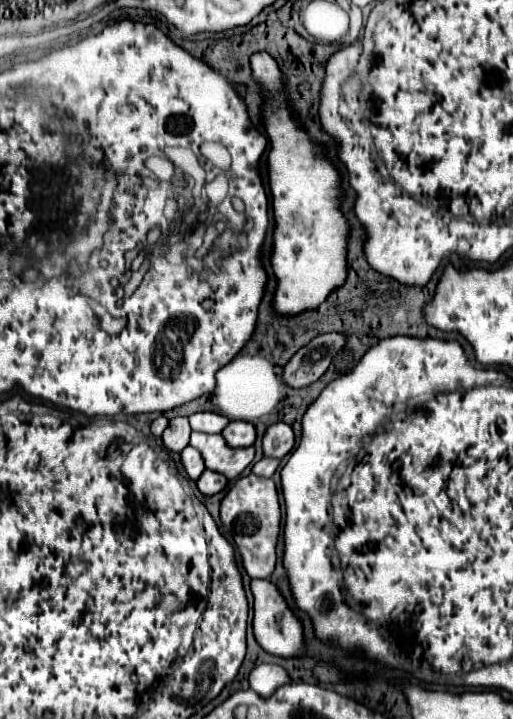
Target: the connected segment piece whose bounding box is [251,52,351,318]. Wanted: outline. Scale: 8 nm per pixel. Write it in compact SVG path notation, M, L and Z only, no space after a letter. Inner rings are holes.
M257 52L251 56L251 70L253 80L261 86L261 120L271 142L267 172L275 228L269 260L277 278L271 308L275 316L291 318L305 310L319 310L329 294L347 282L347 240L351 226L341 212L345 192L341 190L339 168L309 138L299 112L291 108L291 94L279 64L267 52Z

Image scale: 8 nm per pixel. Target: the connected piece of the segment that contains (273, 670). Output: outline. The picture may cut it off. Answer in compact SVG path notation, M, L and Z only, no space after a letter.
M261 664L251 670L249 674L249 684L251 690L261 694L261 698L269 698L277 688L289 684L289 674L277 664Z

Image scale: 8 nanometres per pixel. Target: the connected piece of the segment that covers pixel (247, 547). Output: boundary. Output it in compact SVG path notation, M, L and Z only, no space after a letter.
M257 474L239 478L221 502L221 522L239 550L247 574L251 578L269 578L277 564L275 548L281 534L281 506L275 482Z

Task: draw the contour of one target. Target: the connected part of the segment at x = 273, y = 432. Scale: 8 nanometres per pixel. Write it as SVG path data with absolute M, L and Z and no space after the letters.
M277 422L277 424L267 428L267 432L263 436L263 452L265 452L265 456L283 458L285 454L291 452L293 446L295 446L295 434L293 434L293 428L289 424Z

